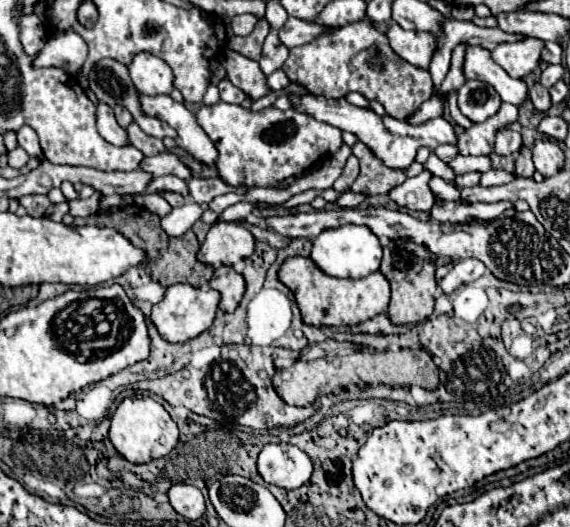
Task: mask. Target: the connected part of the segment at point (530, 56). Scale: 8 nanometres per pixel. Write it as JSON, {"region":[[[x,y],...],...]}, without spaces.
{"region":[[[521,39],[517,43],[503,43],[491,51],[495,63],[499,63],[511,77],[523,79],[541,65],[541,51],[545,43],[541,39]]]}

